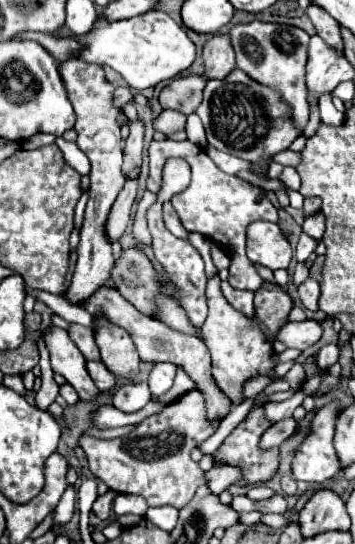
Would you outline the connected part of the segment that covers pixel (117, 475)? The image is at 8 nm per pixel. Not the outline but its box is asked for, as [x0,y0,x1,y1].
[79,390,219,508]

